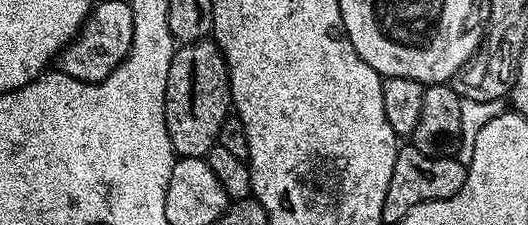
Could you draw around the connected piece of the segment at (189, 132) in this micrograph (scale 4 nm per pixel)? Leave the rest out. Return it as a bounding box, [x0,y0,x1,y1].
[166,39,232,157]

